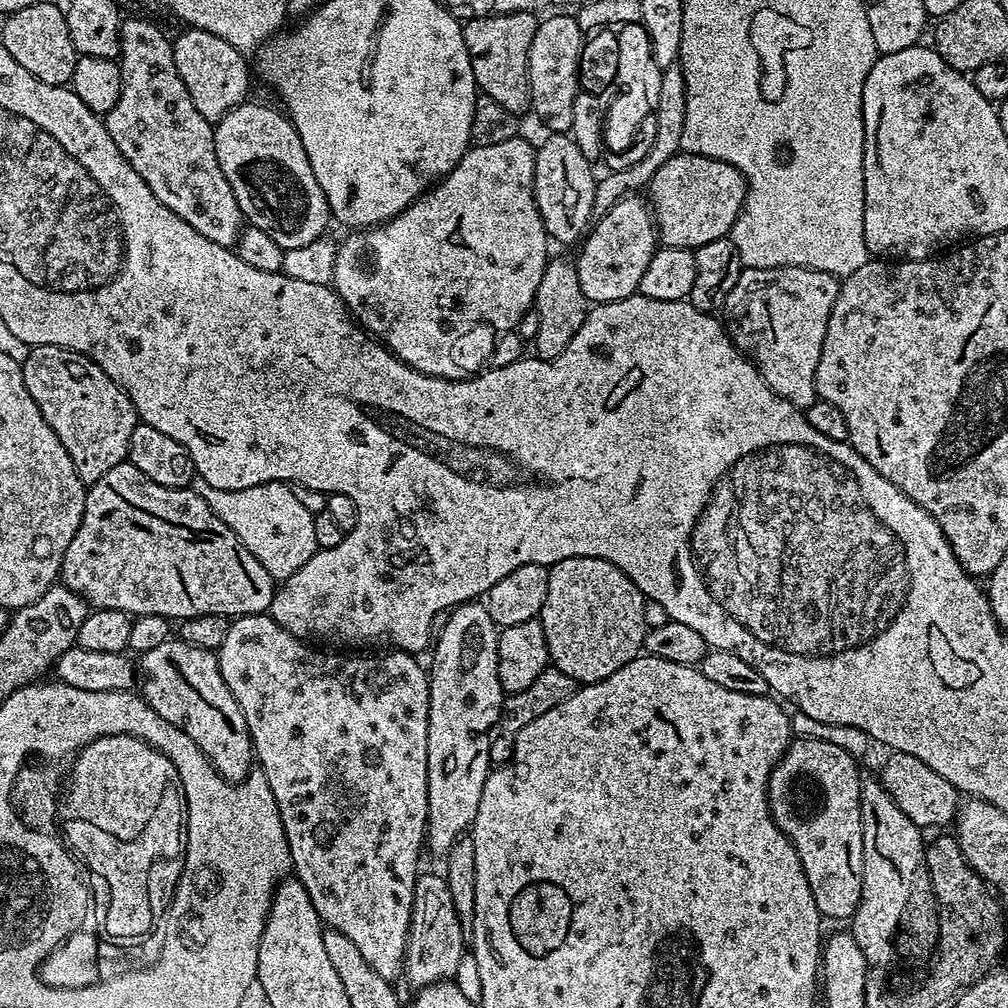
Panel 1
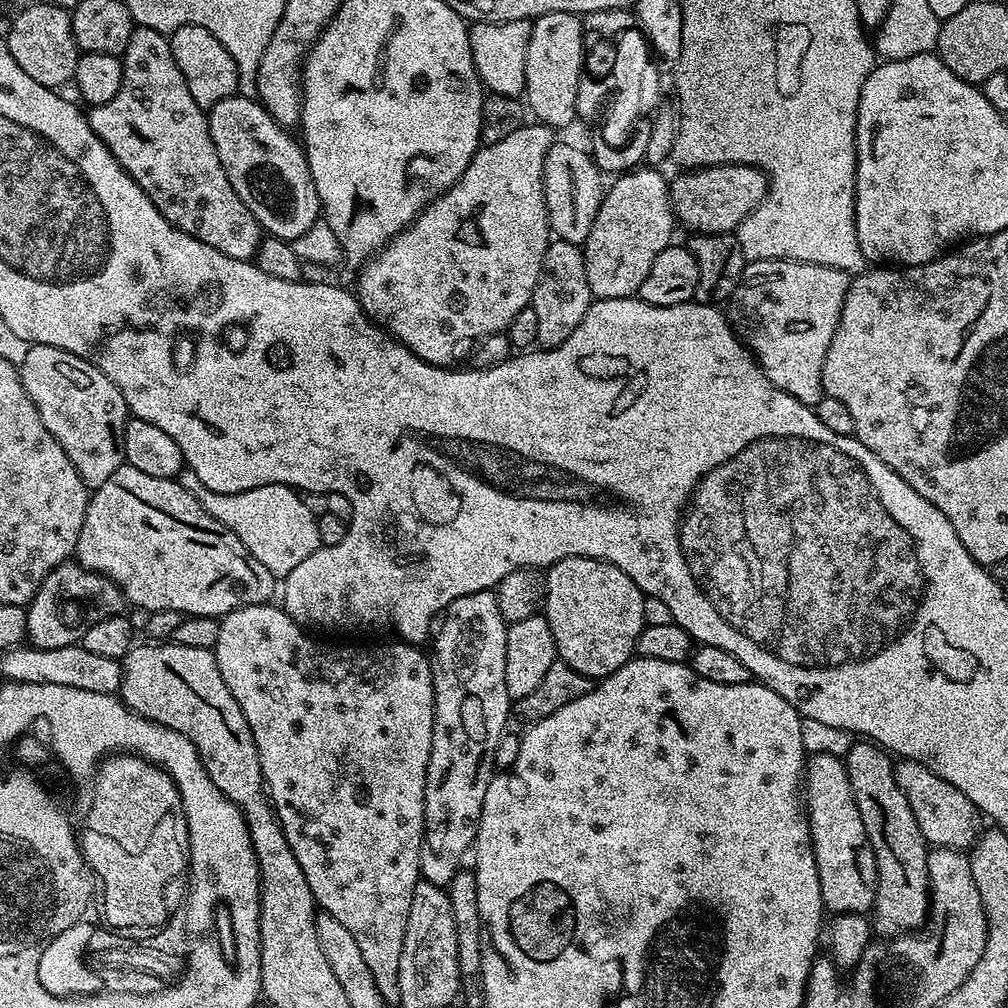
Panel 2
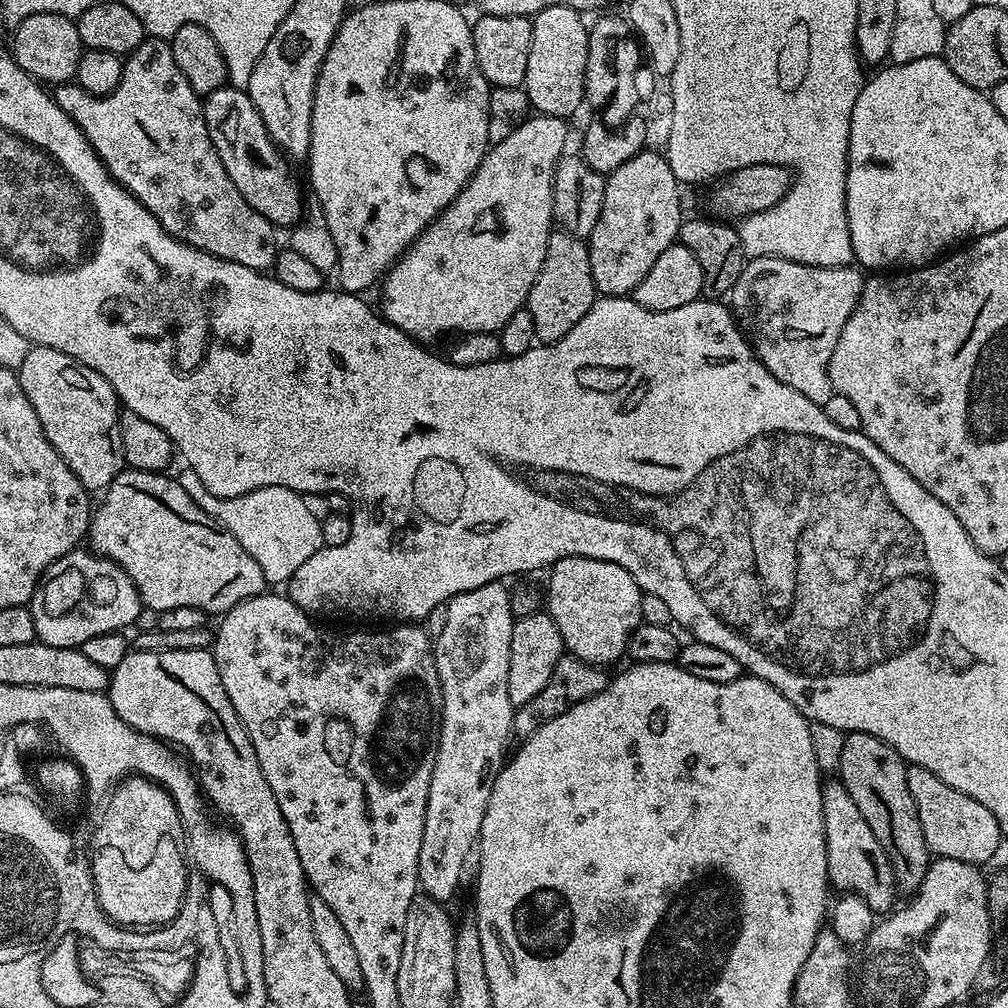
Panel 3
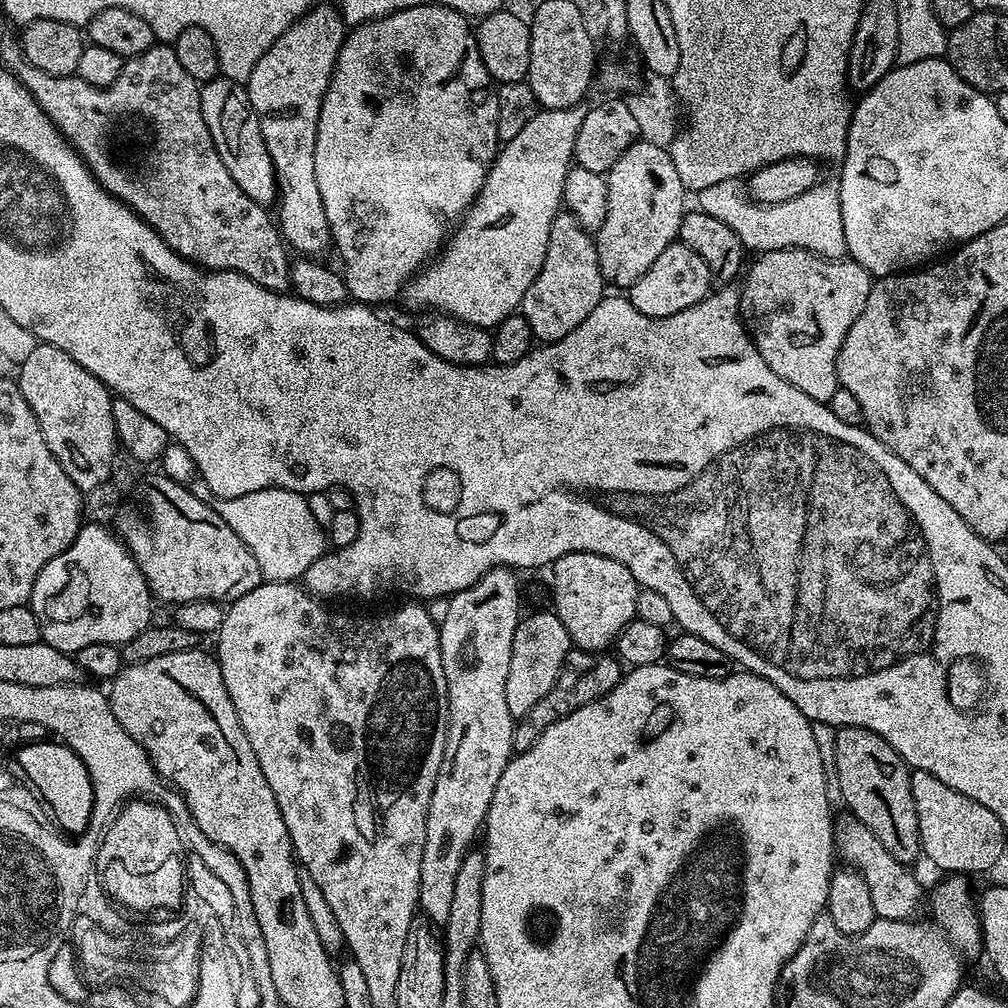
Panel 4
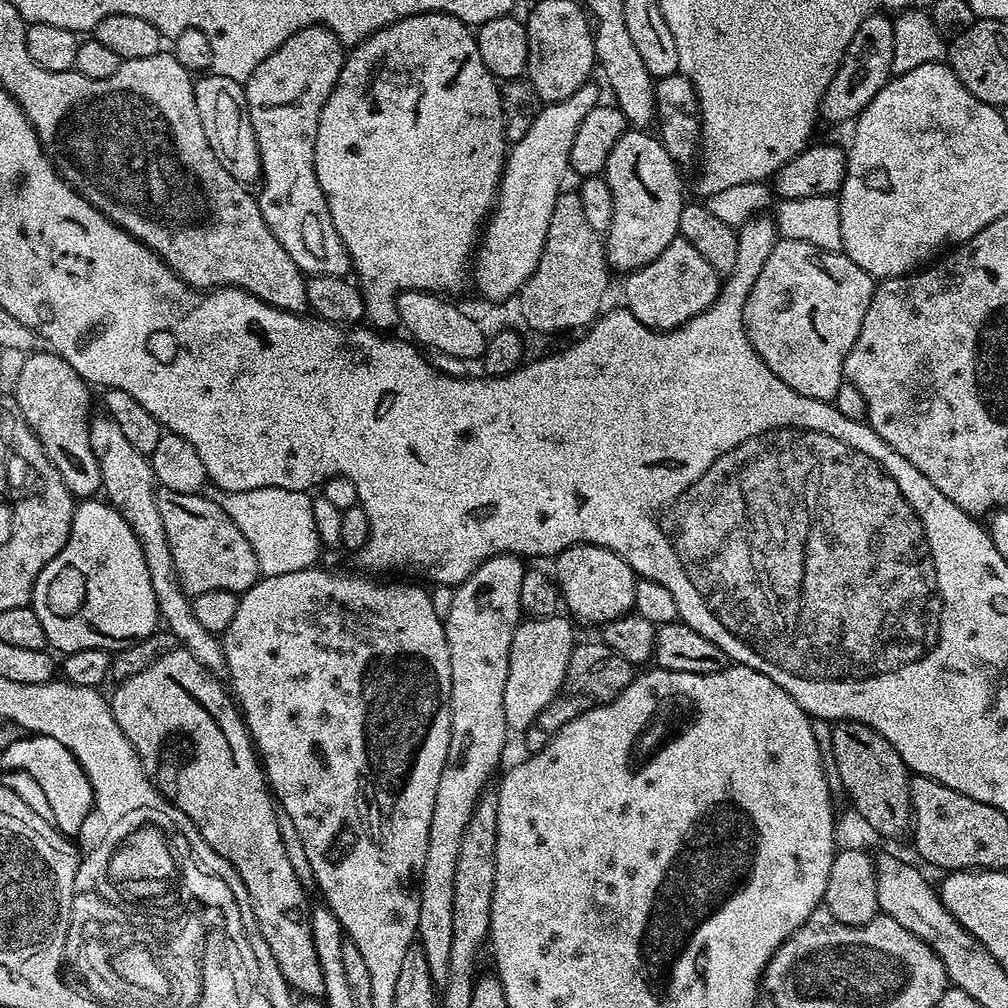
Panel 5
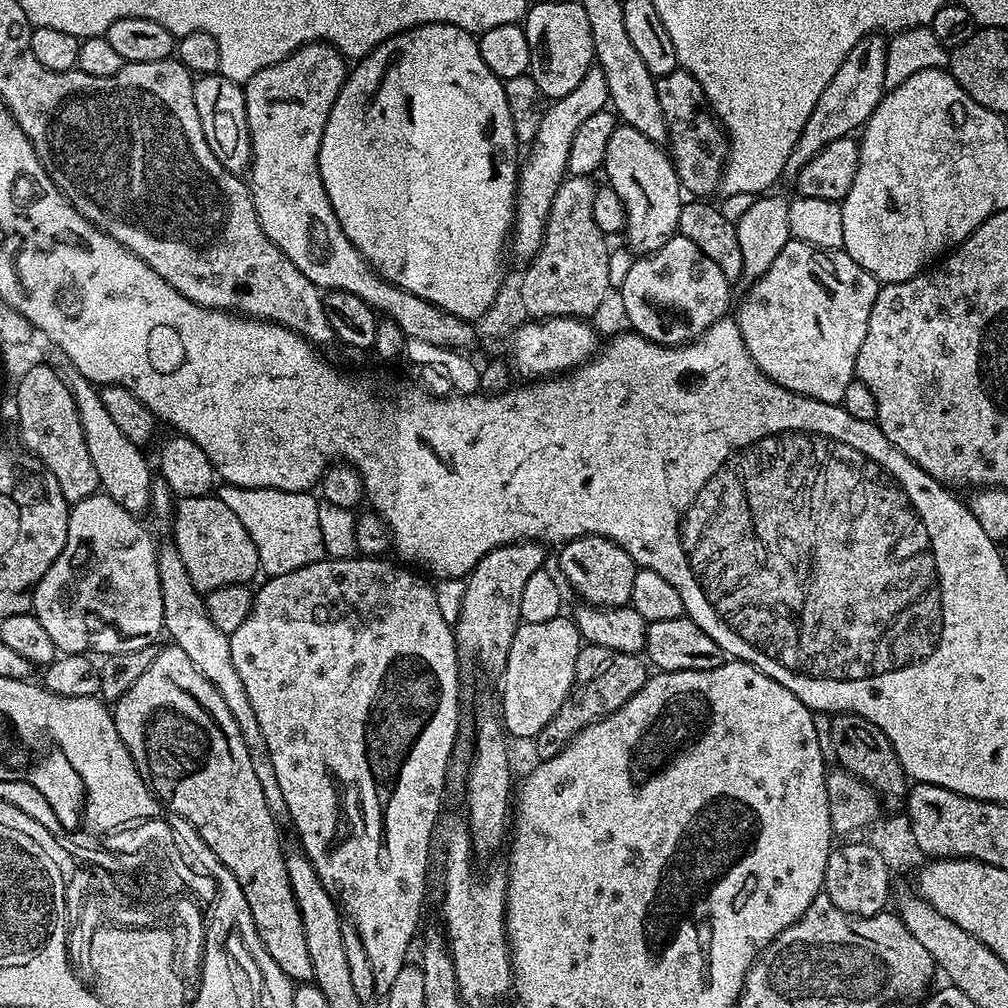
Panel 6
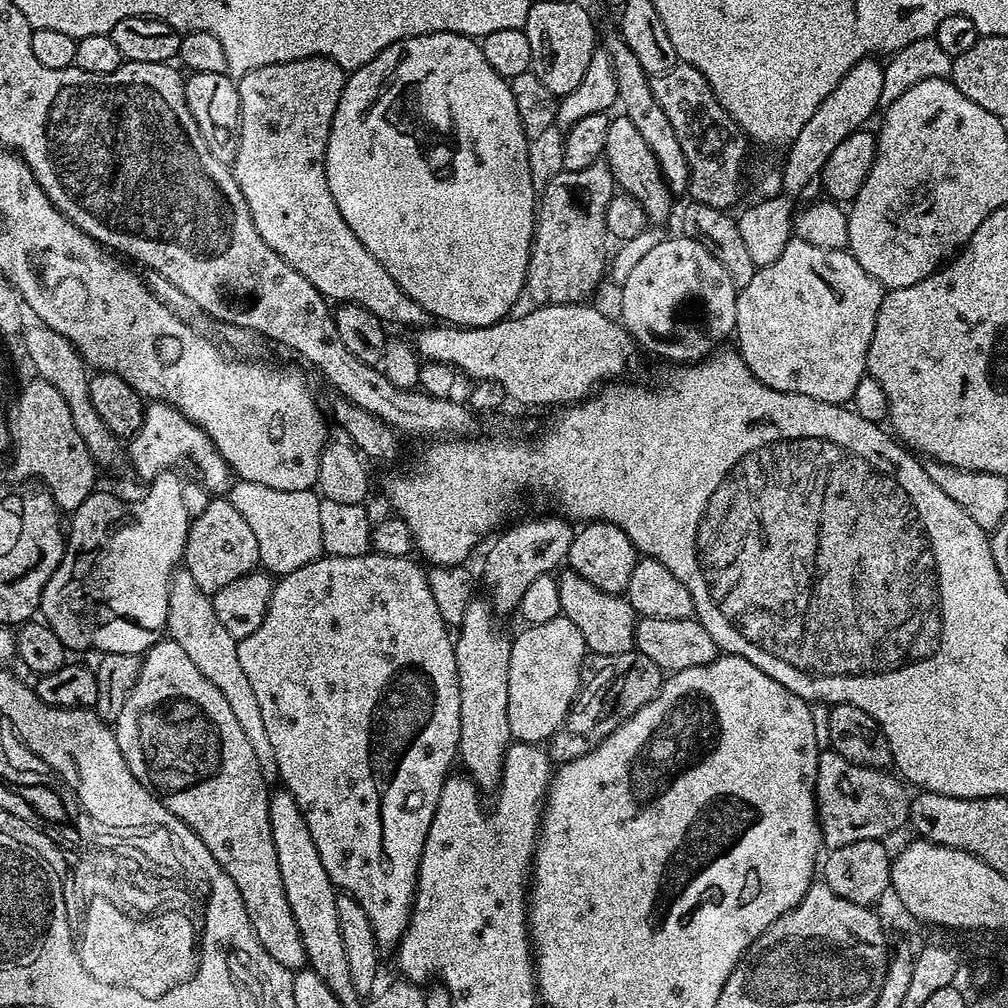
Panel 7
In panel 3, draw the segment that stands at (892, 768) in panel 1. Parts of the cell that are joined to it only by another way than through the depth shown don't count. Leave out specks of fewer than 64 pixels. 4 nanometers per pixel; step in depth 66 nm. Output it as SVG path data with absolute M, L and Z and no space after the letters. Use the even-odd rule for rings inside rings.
M917 764L909 767L906 786L910 786L910 798L914 798L918 822L922 822L922 834L933 857L958 858L958 862L984 866L999 850L1002 837L998 818L994 818L994 814L990 814L990 810L986 810L982 802L974 802L974 798L962 794L962 790L946 786L946 782L938 778L938 774L930 774L930 770Z

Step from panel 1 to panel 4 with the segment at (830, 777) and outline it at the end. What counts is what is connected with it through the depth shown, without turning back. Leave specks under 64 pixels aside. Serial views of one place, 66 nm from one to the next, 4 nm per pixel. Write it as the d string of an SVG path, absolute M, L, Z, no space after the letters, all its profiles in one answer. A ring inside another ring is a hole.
M851 814L837 819L834 824L836 833L836 852L844 859L847 867L855 868L862 874L864 881L870 886L870 902L874 902L874 910L881 920L911 920L920 908L920 884L916 881L913 869L909 865L898 862L882 842L870 831L861 820Z

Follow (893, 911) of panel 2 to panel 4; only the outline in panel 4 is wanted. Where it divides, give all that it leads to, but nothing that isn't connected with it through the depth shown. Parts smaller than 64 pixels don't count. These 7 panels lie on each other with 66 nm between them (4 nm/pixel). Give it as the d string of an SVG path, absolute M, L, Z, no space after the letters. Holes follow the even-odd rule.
M846 726L836 729L836 749L834 750L834 784L840 787L840 796L848 803L847 811L861 820L898 858L898 862L912 866L921 859L918 814L912 793L912 772L908 763L886 742L878 738L874 730L862 726Z

